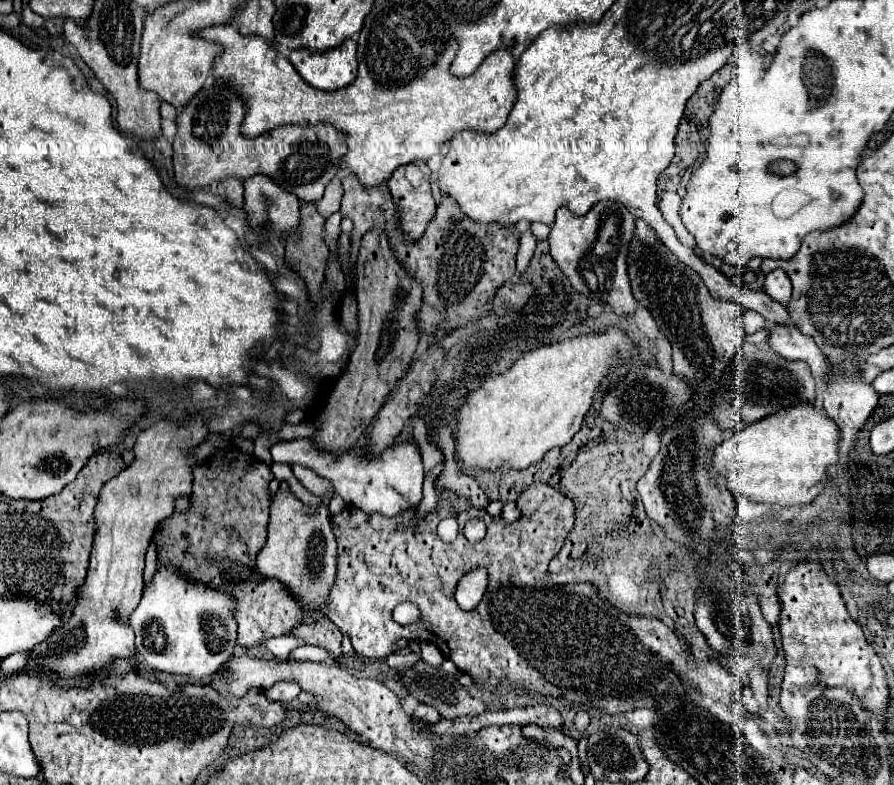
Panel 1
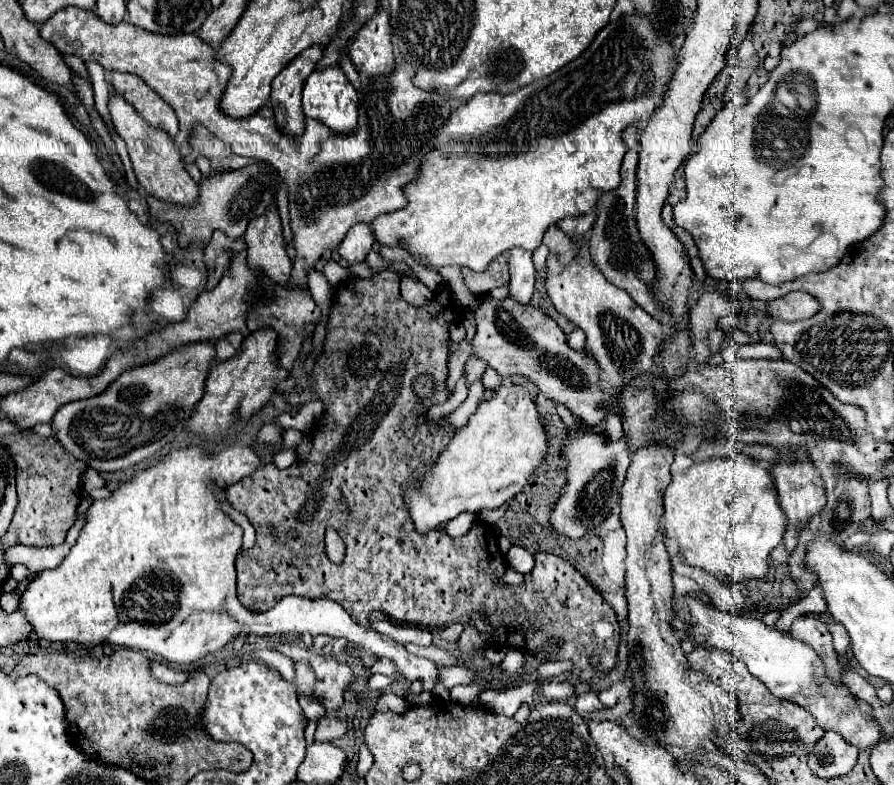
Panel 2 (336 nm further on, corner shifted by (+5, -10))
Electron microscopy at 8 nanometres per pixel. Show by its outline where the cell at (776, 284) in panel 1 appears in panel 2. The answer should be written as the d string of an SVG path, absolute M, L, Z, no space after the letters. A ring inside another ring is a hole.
M789 292L777 300L767 302L767 318L781 322L797 322L811 318L819 310L817 300L807 292Z

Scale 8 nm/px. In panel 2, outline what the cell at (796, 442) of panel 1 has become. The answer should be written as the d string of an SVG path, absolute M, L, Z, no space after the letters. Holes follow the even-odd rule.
M745 454L695 462L685 472L675 474L673 482L665 490L663 506L667 536L679 542L685 562L701 566L709 574L731 578L733 582L743 578L763 578L769 568L769 552L781 542L787 530L787 516L779 506L771 472Z

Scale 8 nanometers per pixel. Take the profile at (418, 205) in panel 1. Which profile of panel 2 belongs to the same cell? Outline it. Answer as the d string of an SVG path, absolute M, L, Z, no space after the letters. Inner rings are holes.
M401 274L401 296L403 296L403 300L407 300L413 306L423 306L425 300L429 300L429 296L433 296L433 292L421 280Z

